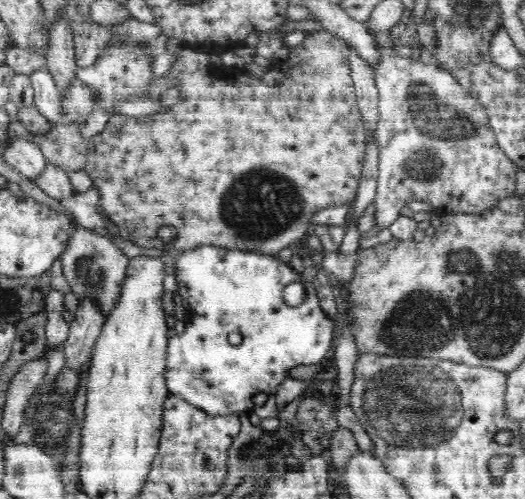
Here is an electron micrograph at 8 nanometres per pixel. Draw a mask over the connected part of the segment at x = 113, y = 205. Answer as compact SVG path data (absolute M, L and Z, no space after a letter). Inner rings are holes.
M325 29L315 31L315 43L313 41L303 41L299 47L295 47L295 53L289 56L289 63L272 62L269 71L263 75L263 79L277 79L279 83L279 97L271 97L265 101L259 99L235 99L229 101L225 99L225 105L219 105L217 111L217 99L195 99L197 107L195 115L187 119L185 113L153 113L150 115L140 115L137 117L113 115L109 123L105 125L104 131L99 135L91 137L88 142L88 155L85 164L85 171L89 173L93 187L99 190L98 206L103 209L107 218L119 229L119 237L123 240L131 241L139 247L145 249L162 249L174 251L176 254L199 247L200 245L216 245L232 250L245 250L260 254L276 255L287 245L299 241L307 233L309 225L312 225L312 217L321 209L327 207L337 207L345 205L355 199L359 188L362 167L366 152L366 135L363 116L356 102L356 91L351 77L350 68L350 47L343 39ZM163 225L171 225L177 229L177 239L173 243L160 243L157 231Z

